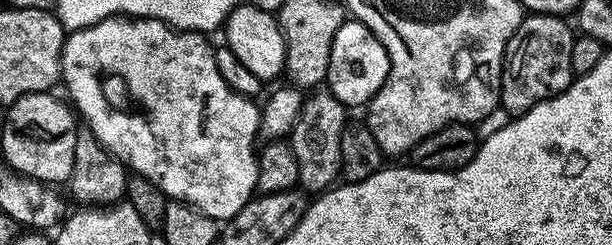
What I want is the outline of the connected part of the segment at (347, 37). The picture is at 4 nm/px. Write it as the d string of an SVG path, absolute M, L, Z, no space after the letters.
M345 19L342 27L338 27L338 35L334 35L334 47L330 47L330 67L326 78L326 89L345 105L367 106L372 96L386 83L386 75L390 71L390 59L386 55L386 47L360 21Z

